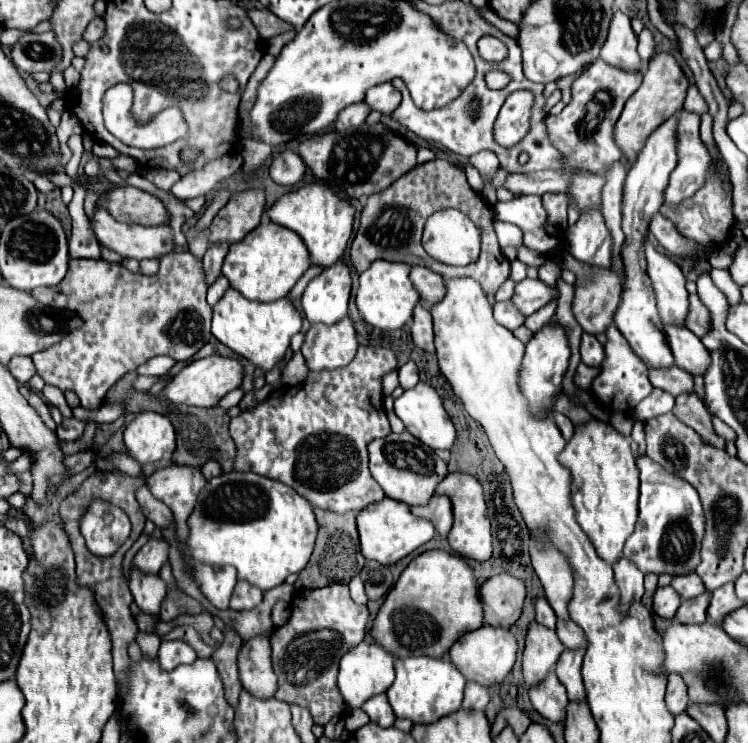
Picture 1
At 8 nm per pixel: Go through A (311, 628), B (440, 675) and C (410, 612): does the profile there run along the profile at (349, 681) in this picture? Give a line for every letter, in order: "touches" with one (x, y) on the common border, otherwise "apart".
A: touches (337, 676)
B: touches (394, 676)
C: touches (386, 649)

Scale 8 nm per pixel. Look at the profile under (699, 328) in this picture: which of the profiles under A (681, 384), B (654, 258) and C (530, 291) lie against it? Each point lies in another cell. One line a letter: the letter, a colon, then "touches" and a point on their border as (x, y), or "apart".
A: apart
B: touches (688, 310)
C: apart

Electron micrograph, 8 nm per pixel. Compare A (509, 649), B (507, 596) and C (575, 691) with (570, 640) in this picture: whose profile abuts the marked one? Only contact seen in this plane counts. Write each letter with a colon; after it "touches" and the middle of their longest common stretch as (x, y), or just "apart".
A: apart
B: apart
C: touches (576, 648)

